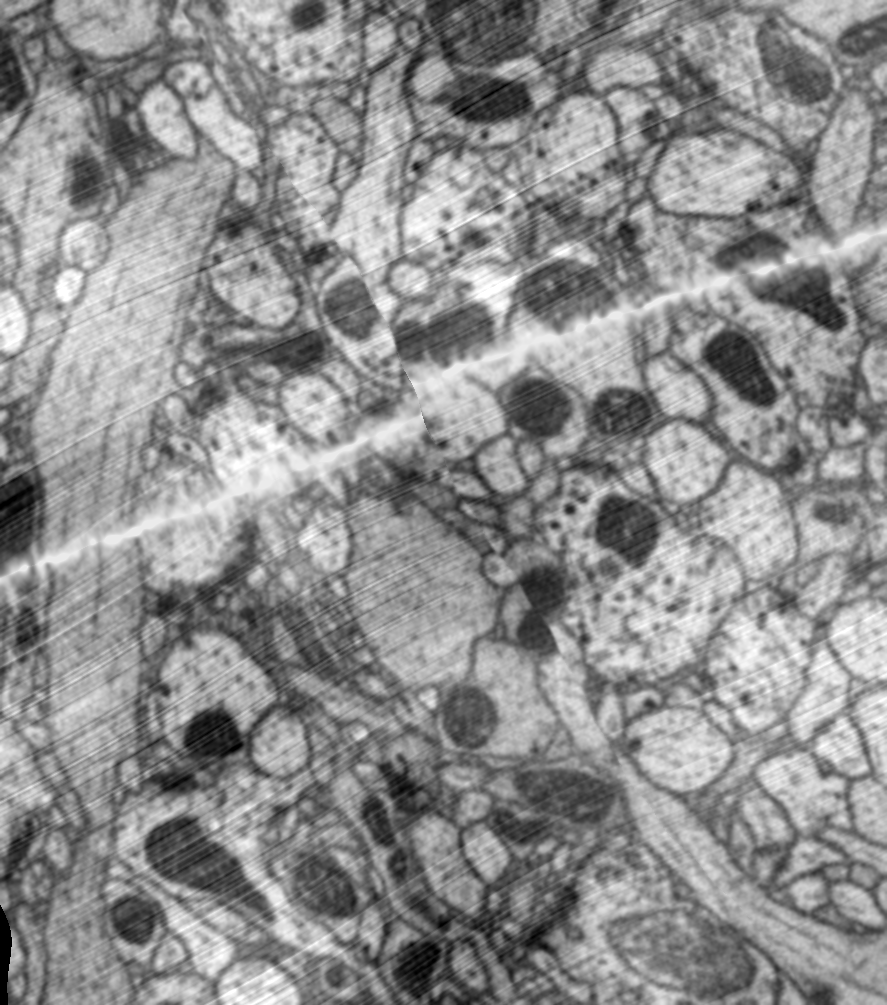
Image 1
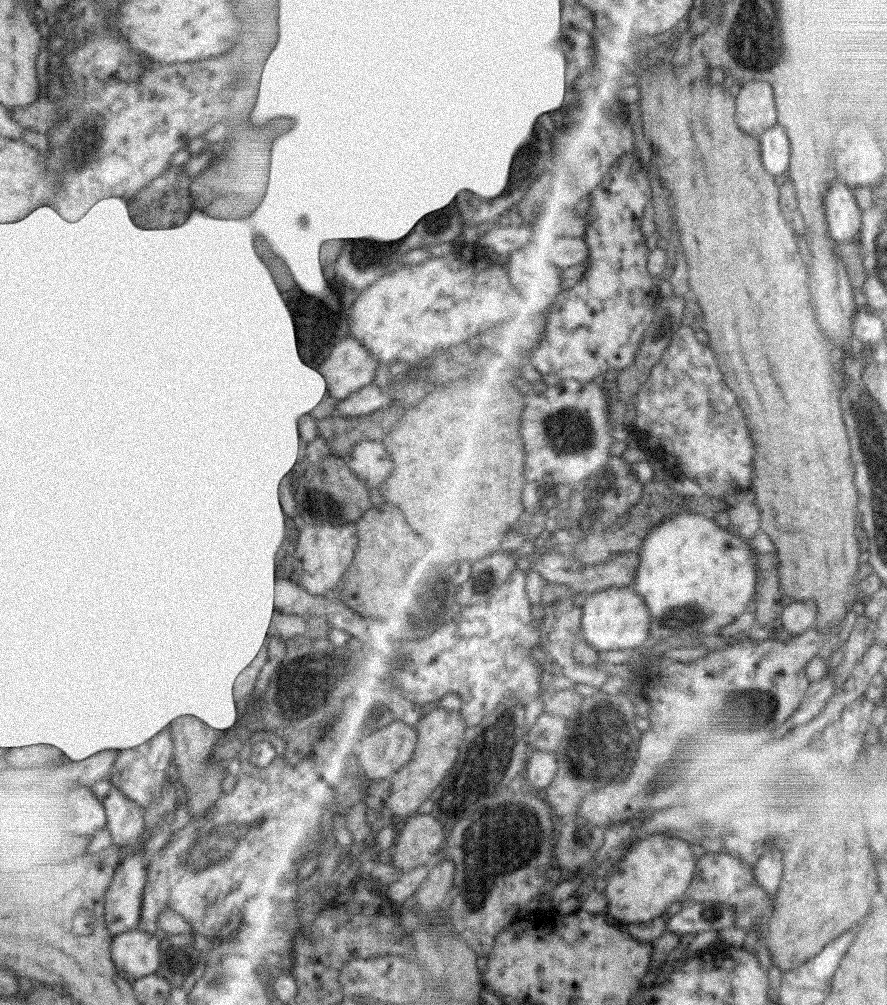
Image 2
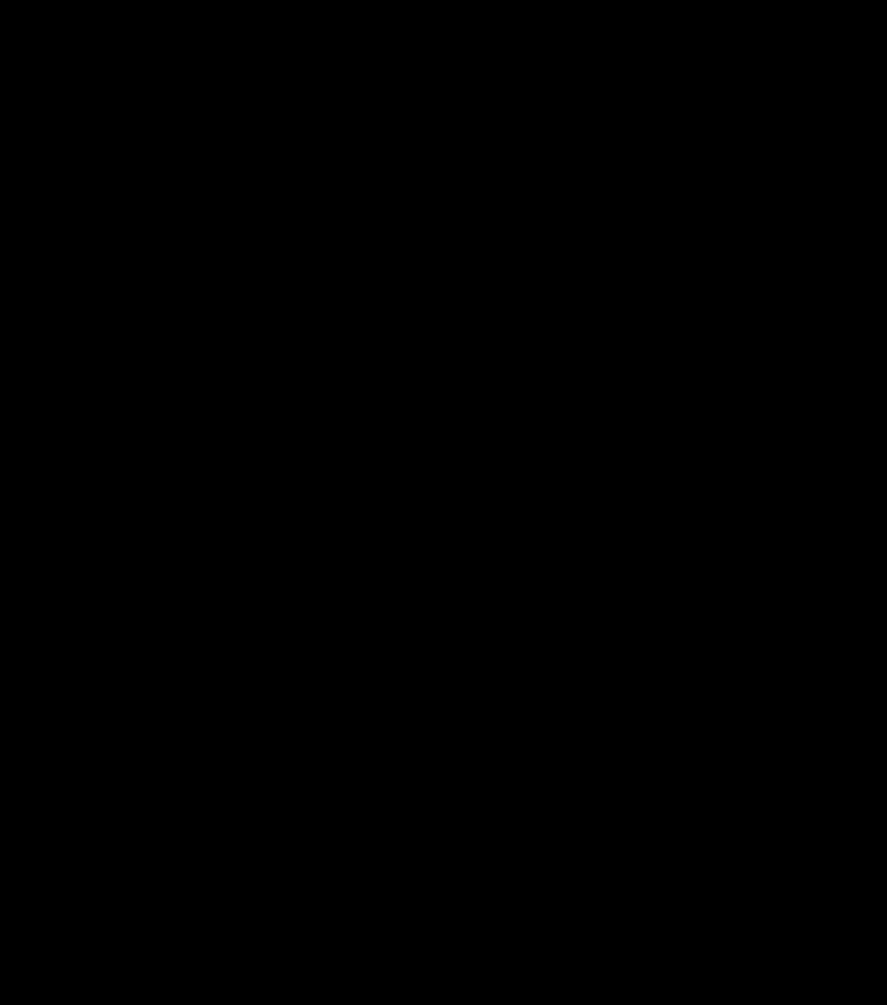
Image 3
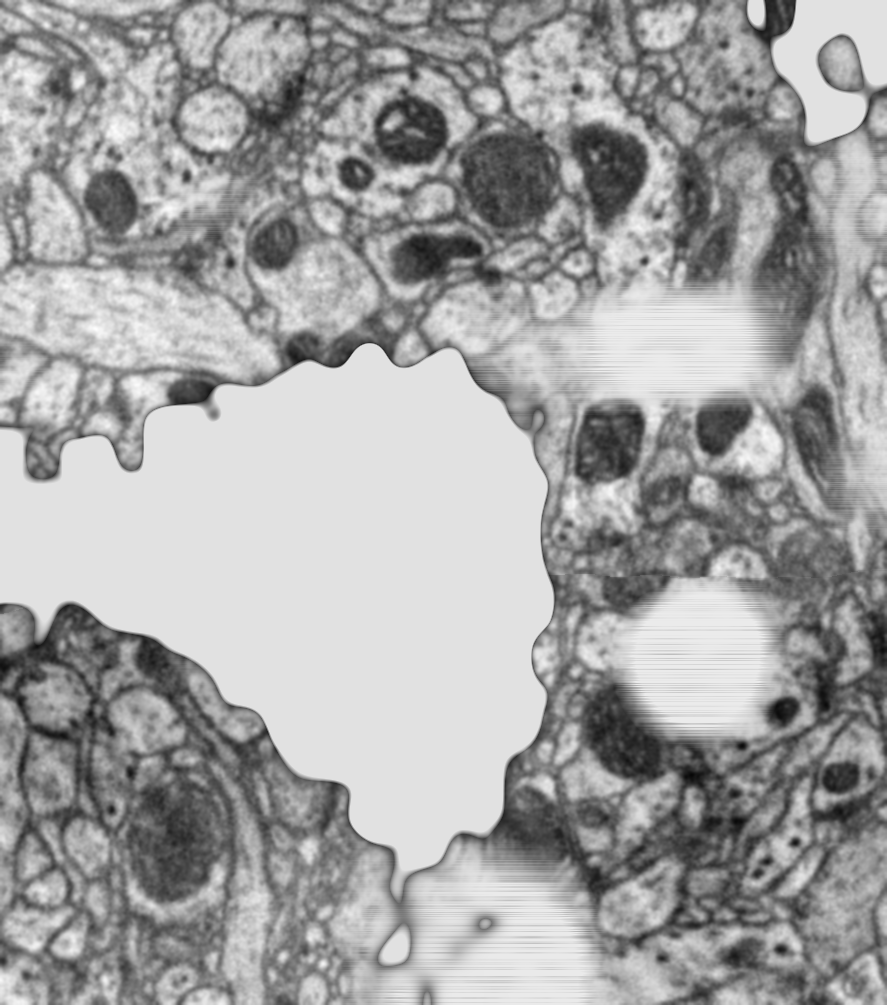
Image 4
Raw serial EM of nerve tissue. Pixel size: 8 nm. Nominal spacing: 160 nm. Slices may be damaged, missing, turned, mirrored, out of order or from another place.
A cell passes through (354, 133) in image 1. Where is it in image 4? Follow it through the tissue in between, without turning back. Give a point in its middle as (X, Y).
(512, 18)

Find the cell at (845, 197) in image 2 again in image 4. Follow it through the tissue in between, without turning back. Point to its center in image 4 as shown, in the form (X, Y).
(877, 210)

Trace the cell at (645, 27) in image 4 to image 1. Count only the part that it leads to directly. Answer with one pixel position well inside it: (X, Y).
(164, 116)

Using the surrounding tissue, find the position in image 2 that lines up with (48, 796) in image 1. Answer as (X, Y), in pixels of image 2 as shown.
(869, 652)

